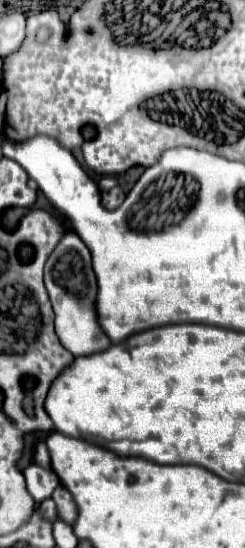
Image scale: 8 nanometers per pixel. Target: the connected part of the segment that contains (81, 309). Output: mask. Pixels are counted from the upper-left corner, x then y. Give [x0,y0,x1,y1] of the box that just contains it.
[45,231,111,355]

